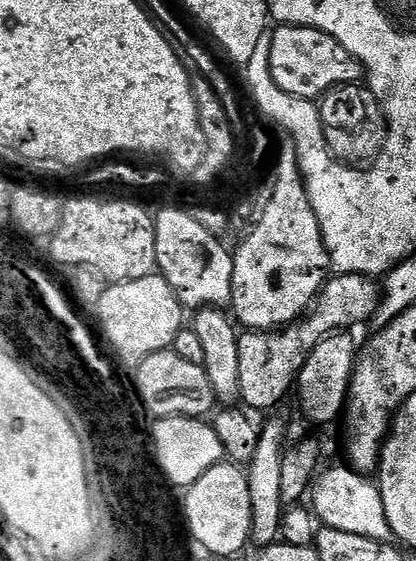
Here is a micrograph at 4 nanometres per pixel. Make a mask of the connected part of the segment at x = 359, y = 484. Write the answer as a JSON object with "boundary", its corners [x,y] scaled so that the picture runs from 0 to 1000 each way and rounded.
{"boundary":[[[841,832],[800,834],[779,847],[774,843],[750,865],[745,888],[752,895],[750,911],[781,941],[810,941],[820,948],[885,955],[887,961],[909,966],[947,961],[947,952],[935,941],[933,922],[925,920],[923,893],[916,891],[909,865],[880,847],[861,845]]]}

